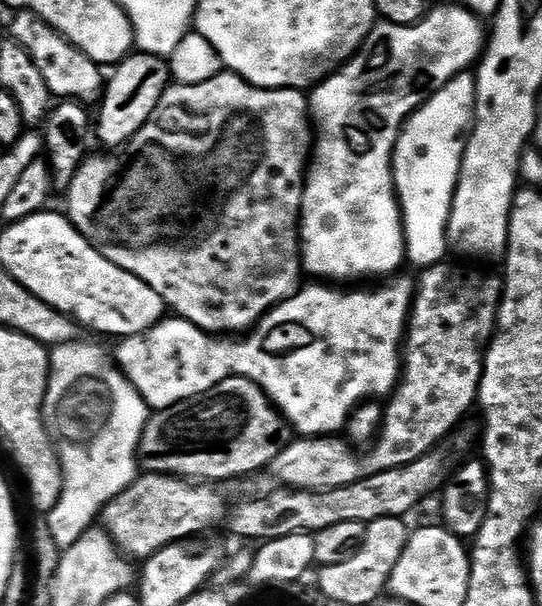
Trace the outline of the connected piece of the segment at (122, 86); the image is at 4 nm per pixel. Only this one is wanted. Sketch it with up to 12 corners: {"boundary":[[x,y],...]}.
{"boundary":[[139,50],[105,81],[96,140],[117,150],[152,118],[172,83]]}

